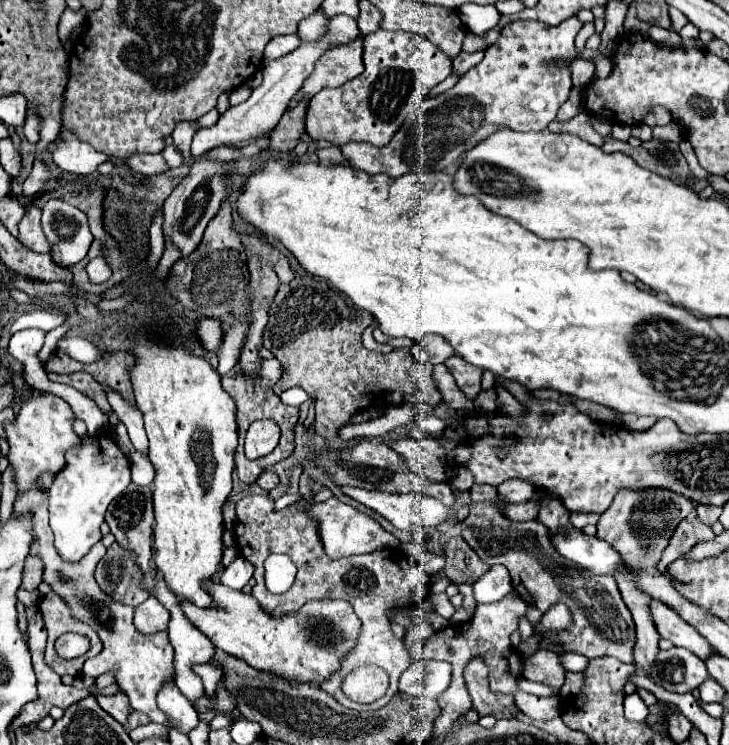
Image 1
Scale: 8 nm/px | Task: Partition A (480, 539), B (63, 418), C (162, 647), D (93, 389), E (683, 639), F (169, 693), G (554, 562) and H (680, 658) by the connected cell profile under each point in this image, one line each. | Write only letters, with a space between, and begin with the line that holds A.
A G
B
C
D
E
F
H

